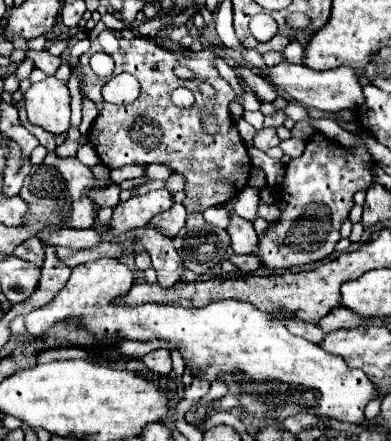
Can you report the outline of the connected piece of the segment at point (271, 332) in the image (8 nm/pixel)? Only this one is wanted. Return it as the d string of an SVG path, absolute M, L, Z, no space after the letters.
M101 258L89 264L81 264L73 270L65 288L47 306L33 310L31 314L25 316L25 326L29 326L29 334L33 338L39 338L53 324L65 320L71 314L77 314L83 320L83 326L97 336L119 334L127 340L139 340L139 342L169 340L179 344L179 352L195 376L203 380L217 380L217 378L225 380L229 390L239 394L241 406L251 414L267 416L283 422L287 416L299 412L311 412L313 408L313 414L325 414L329 418L343 420L343 422L359 424L361 420L365 420L363 410L375 398L375 384L369 380L369 376L363 370L351 370L341 356L325 352L319 344L293 336L281 320L271 320L251 304L239 300L221 300L197 310L167 306L167 304L143 304L135 308L117 306L115 300L125 296L131 286L133 286L133 272L119 260Z

